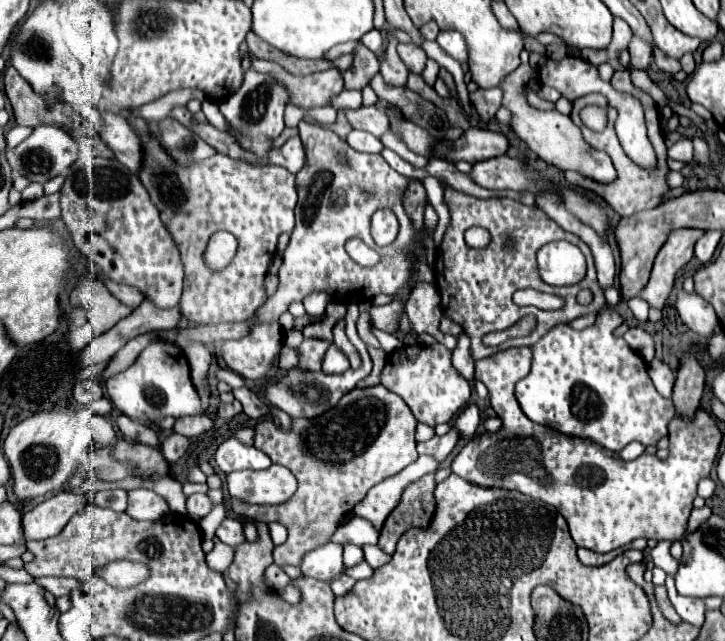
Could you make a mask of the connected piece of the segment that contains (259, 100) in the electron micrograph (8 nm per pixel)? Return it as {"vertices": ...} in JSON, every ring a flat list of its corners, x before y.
{"vertices":[[246,52,246,58,244,58,246,74,244,74,244,82,242,82,240,90,236,90,232,96,220,100,218,106,232,128,230,134,244,148,266,158,268,150,270,150,270,144,266,140,280,136,284,130,284,108,288,104,288,90,284,90,284,86,280,86,278,82,272,82,272,78,268,78,268,74,260,74,260,72,252,70,250,68,252,58,254,58,254,54]]}

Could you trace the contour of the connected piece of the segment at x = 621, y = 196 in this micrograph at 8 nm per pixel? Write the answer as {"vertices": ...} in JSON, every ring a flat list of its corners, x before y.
{"vertices":[[616,70,614,76,612,76,612,80,610,80,610,84,612,84,612,88,618,90,618,92,628,92,628,94,632,94,634,98,640,98,640,104,644,106,646,126,648,126,648,138,650,138,650,142,652,142,652,148,656,150,656,174,648,174,648,170,640,170,640,166,636,166,636,162,632,162,632,160,624,154,624,150,622,150,622,146,620,146,620,140,618,140,618,136,616,136,616,130,614,130,616,108,610,108,610,110,608,110,608,128,606,128,604,132,592,132,592,130,588,130,588,128,582,124,578,112,580,112,586,104,604,104,604,102,606,102,604,96,600,96,600,94,586,94,586,96,576,98,576,100,572,102,570,118,572,118,572,122,582,130,582,136,584,136,584,140,586,140,588,144,592,144,592,146,598,148,598,150,606,150,606,152,610,154,610,158,612,158,612,162,614,162,614,168,618,168,618,178,616,178,616,182,612,182,612,184,598,184,598,182,594,182,594,180,588,180,588,178,576,174,576,172,566,172,564,178,566,178,566,182,568,182,570,186,580,186,580,188,584,188,584,190,596,190,596,194,600,194,600,198,604,198,604,202,606,202,616,214,620,214,620,216,630,216,630,214,640,212,640,210,656,208,656,206,662,202,662,194,668,192,668,184,666,184,666,172,668,172,668,164,666,164,666,144,664,144,662,126,660,126,660,112,658,112,658,106,656,106,656,102,654,102,646,92,638,90,638,88,632,84,630,72,628,72,628,70]]}

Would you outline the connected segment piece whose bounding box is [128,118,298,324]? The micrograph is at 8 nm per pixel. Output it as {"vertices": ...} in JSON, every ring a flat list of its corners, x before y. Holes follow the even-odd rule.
{"vertices":[[128,118,128,120,130,120,130,126,140,134,142,146,144,146,144,162,142,162,140,180,142,180,144,188,148,190,152,202,160,210,160,218,172,232,176,244,180,248,180,254,182,254,182,262,184,262,184,294,180,300,182,316,196,324,220,324,220,322,248,320,256,312,256,308,264,304,264,298,266,298,264,278,268,274,270,262,274,260,278,236,282,232,292,232,292,228,294,228,294,206,298,200,296,186,294,186,294,174,280,166,274,166,274,164,252,166,248,162,232,160,224,154,216,154,214,158,208,158,208,160,192,164,192,166,180,166,160,146,160,142,156,138,156,132,158,132,156,122,150,124,142,118],[218,230,228,230,230,234,234,234,240,242,240,246,238,246,238,254,236,254,234,262,226,270,212,272,204,266,202,254,204,254,208,238]]}

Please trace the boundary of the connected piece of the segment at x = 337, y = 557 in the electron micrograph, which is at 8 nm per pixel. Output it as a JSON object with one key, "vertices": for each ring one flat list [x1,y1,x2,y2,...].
{"vertices":[[324,544,312,550,312,578,330,582,338,574,344,572,342,564,342,546,340,544]]}

